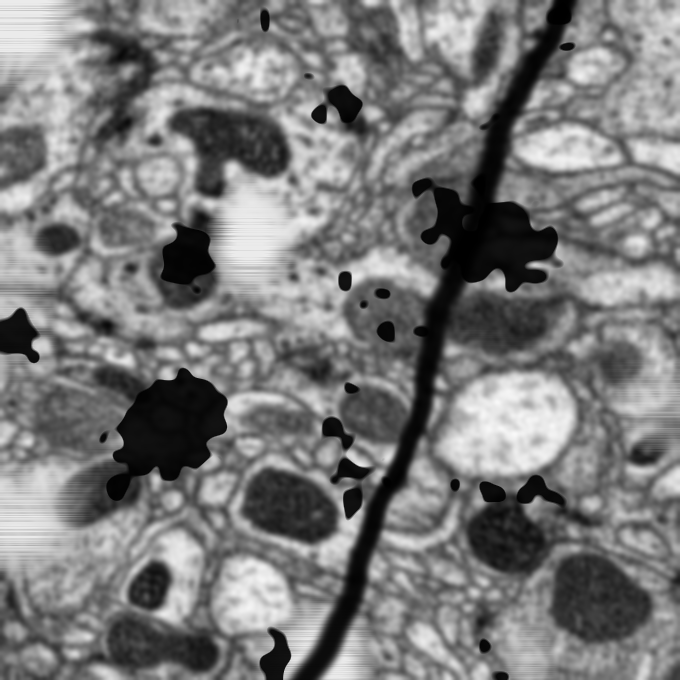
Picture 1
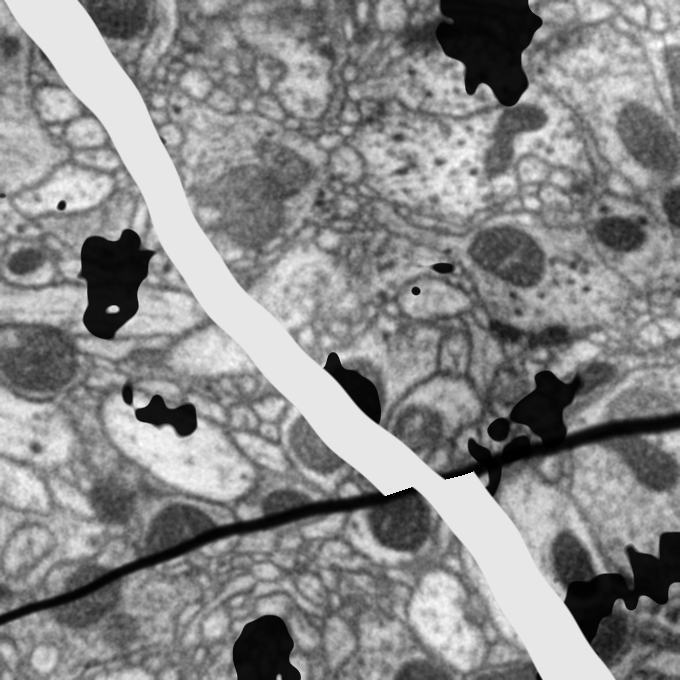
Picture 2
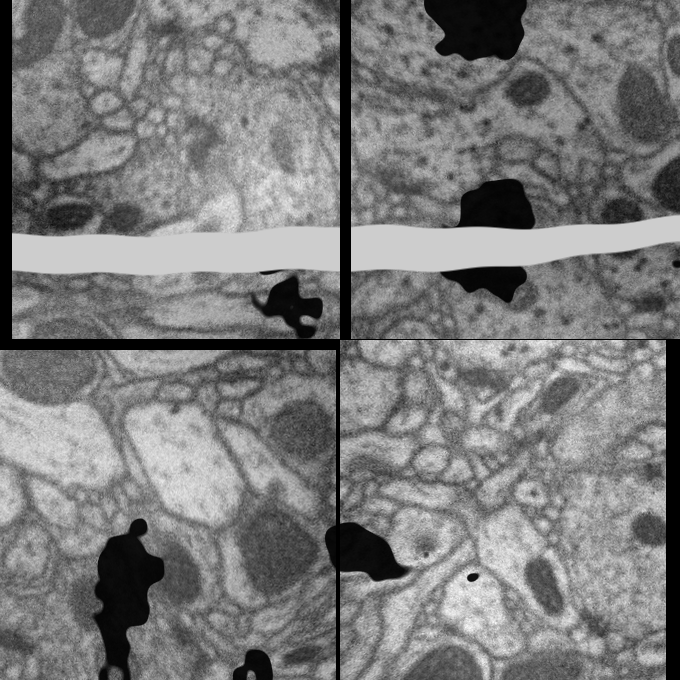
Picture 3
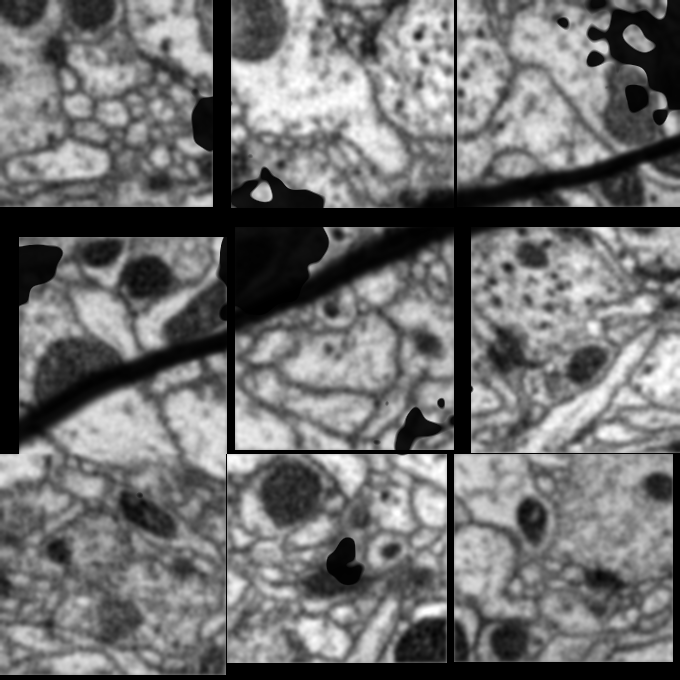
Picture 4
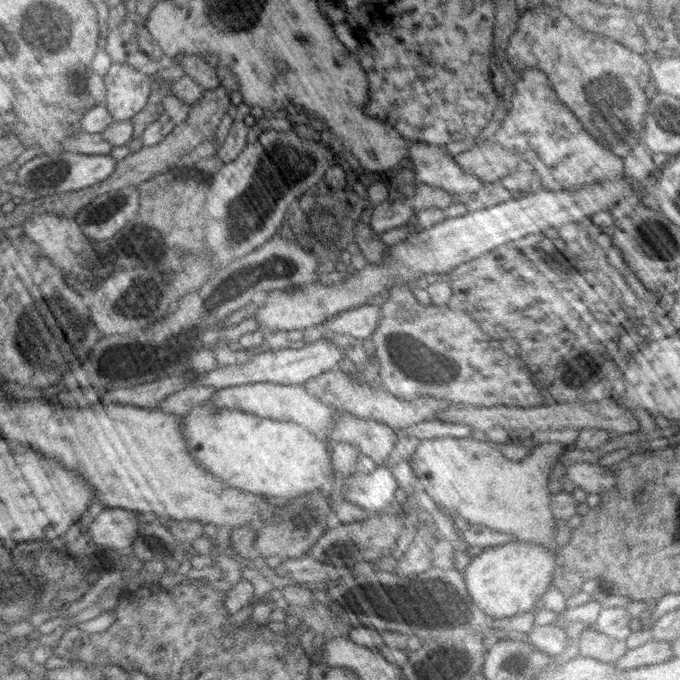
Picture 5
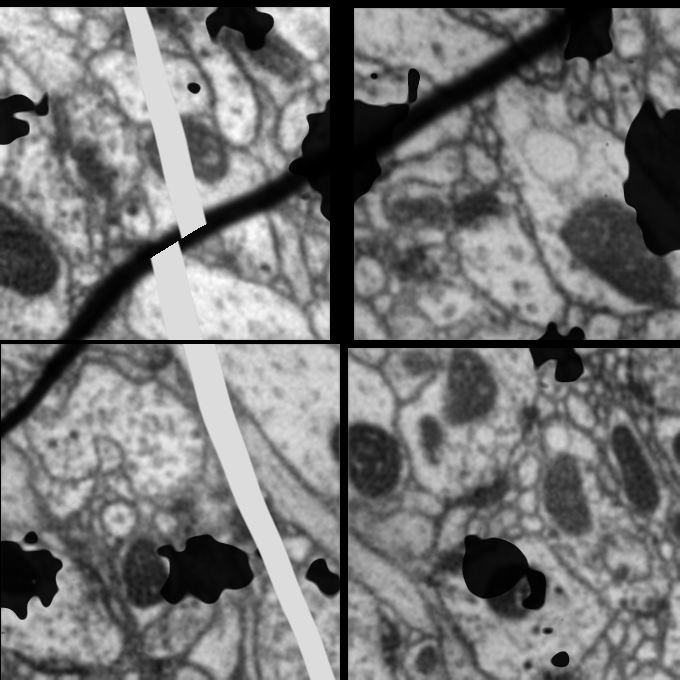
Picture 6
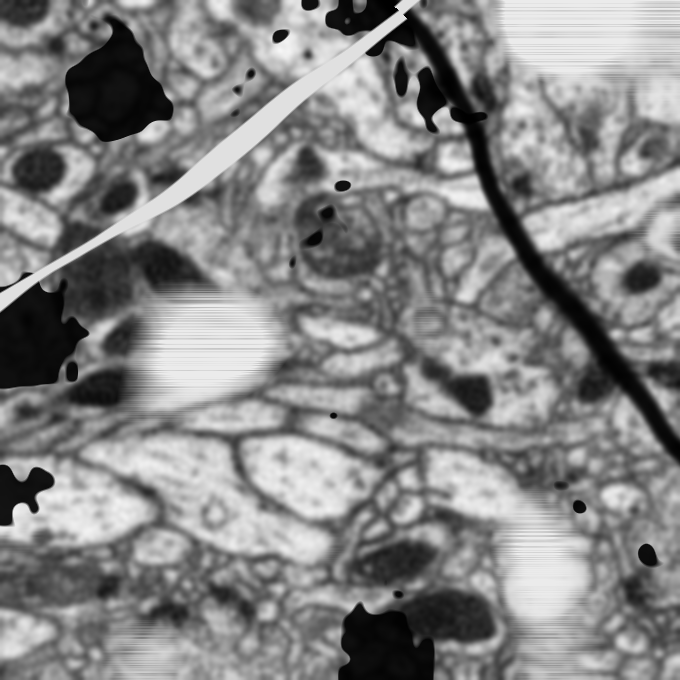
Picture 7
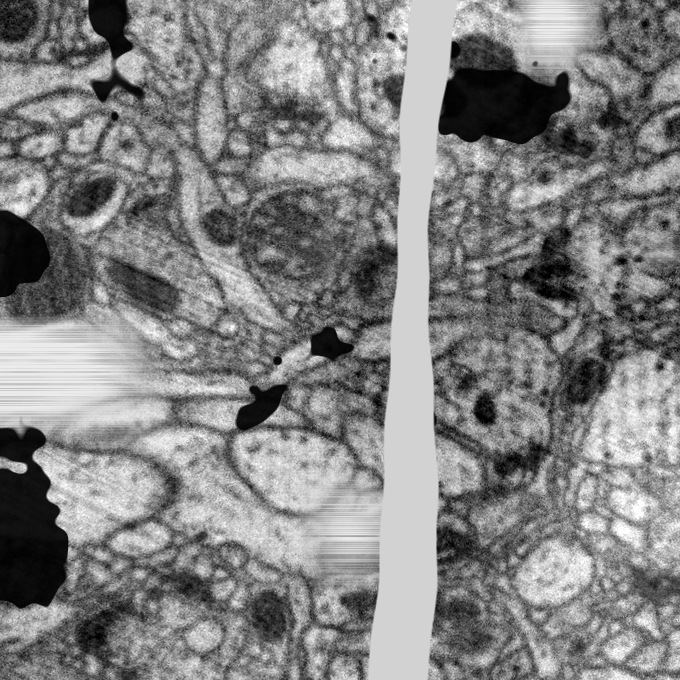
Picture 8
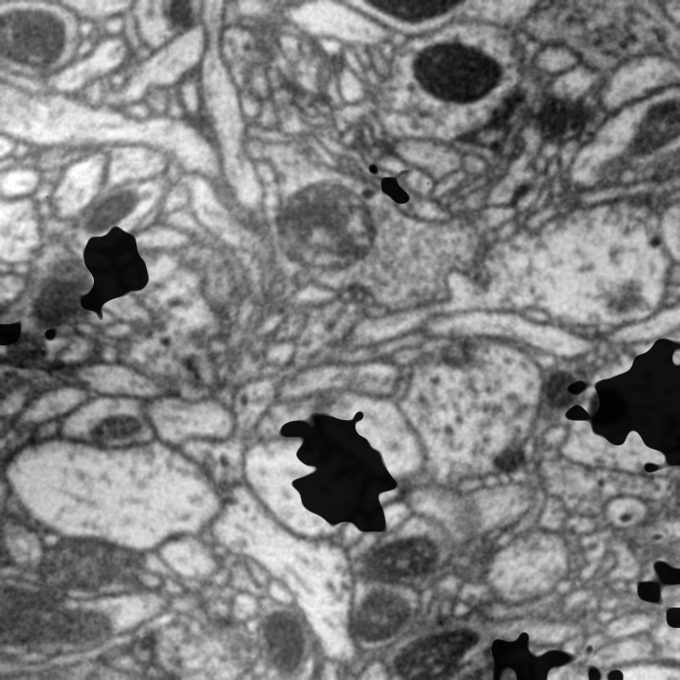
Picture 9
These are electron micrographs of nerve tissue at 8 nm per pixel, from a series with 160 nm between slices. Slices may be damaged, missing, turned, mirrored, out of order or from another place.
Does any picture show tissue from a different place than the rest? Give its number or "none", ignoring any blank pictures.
6

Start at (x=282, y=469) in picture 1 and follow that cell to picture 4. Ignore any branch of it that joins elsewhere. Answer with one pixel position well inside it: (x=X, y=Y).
(x=433, y=509)

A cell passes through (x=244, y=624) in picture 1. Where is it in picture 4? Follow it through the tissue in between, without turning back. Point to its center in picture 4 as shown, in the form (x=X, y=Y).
(x=479, y=562)

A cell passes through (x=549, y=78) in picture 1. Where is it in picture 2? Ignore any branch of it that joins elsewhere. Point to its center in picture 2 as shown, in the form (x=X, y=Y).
(x=85, y=133)

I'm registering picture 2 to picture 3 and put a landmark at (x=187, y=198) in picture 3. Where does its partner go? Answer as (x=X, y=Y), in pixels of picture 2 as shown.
(x=152, y=243)

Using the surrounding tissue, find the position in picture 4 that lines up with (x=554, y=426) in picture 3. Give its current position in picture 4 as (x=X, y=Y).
(x=583, y=398)

